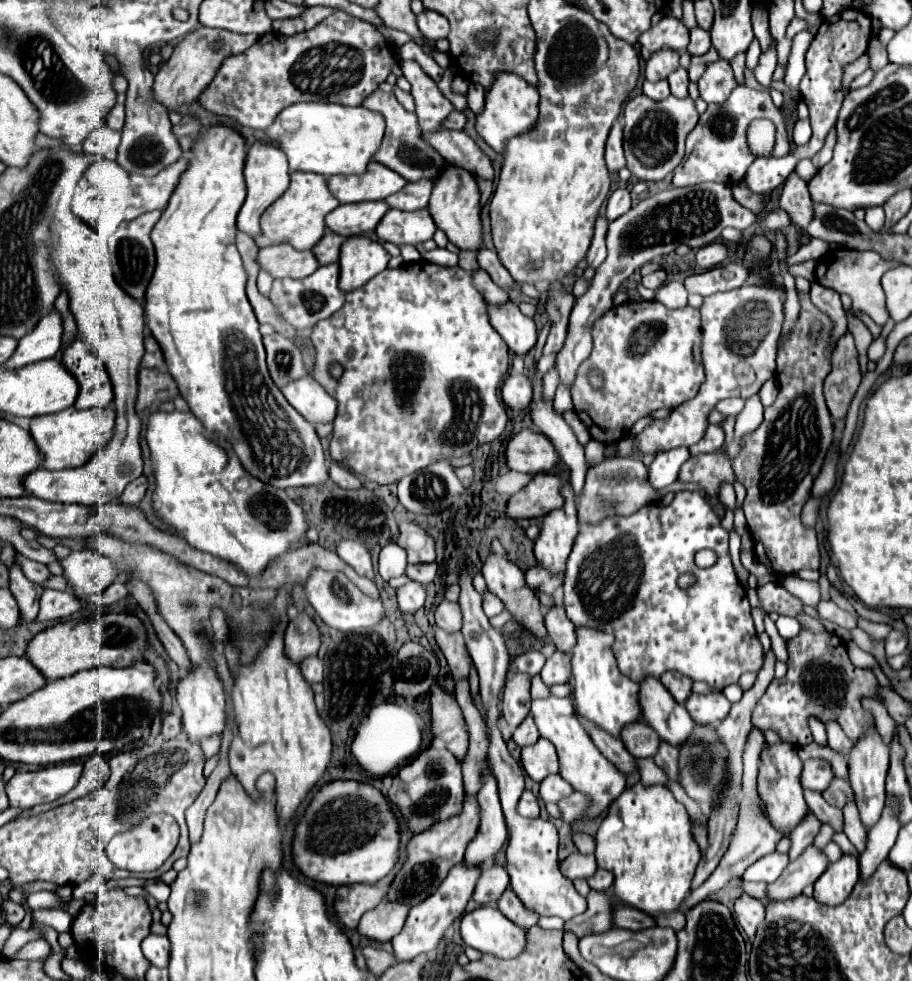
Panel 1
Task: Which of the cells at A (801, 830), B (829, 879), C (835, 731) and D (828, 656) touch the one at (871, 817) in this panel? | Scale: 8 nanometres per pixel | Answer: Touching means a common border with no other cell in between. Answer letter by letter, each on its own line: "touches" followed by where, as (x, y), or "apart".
A: apart
B: apart
C: touches (850, 749)
D: touches (865, 732)

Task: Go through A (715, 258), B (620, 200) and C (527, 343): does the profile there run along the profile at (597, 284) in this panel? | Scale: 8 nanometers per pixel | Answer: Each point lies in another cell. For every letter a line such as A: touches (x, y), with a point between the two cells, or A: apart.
A: touches (707, 244)
B: touches (622, 215)
C: apart

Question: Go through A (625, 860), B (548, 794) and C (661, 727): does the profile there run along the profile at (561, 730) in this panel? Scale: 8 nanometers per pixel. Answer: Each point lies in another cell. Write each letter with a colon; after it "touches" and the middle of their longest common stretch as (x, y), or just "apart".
A: touches (616, 797)
B: touches (567, 781)
C: apart

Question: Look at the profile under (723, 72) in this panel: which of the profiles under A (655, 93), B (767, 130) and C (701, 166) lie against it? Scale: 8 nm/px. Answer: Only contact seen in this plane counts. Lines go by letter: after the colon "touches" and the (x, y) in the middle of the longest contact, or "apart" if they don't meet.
A: apart
B: apart
C: touches (726, 99)

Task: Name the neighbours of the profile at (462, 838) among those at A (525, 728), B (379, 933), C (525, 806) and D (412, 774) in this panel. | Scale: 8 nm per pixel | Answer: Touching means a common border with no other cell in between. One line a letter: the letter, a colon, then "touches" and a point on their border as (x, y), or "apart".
A: apart
B: touches (398, 902)
C: apart
D: touches (445, 820)

